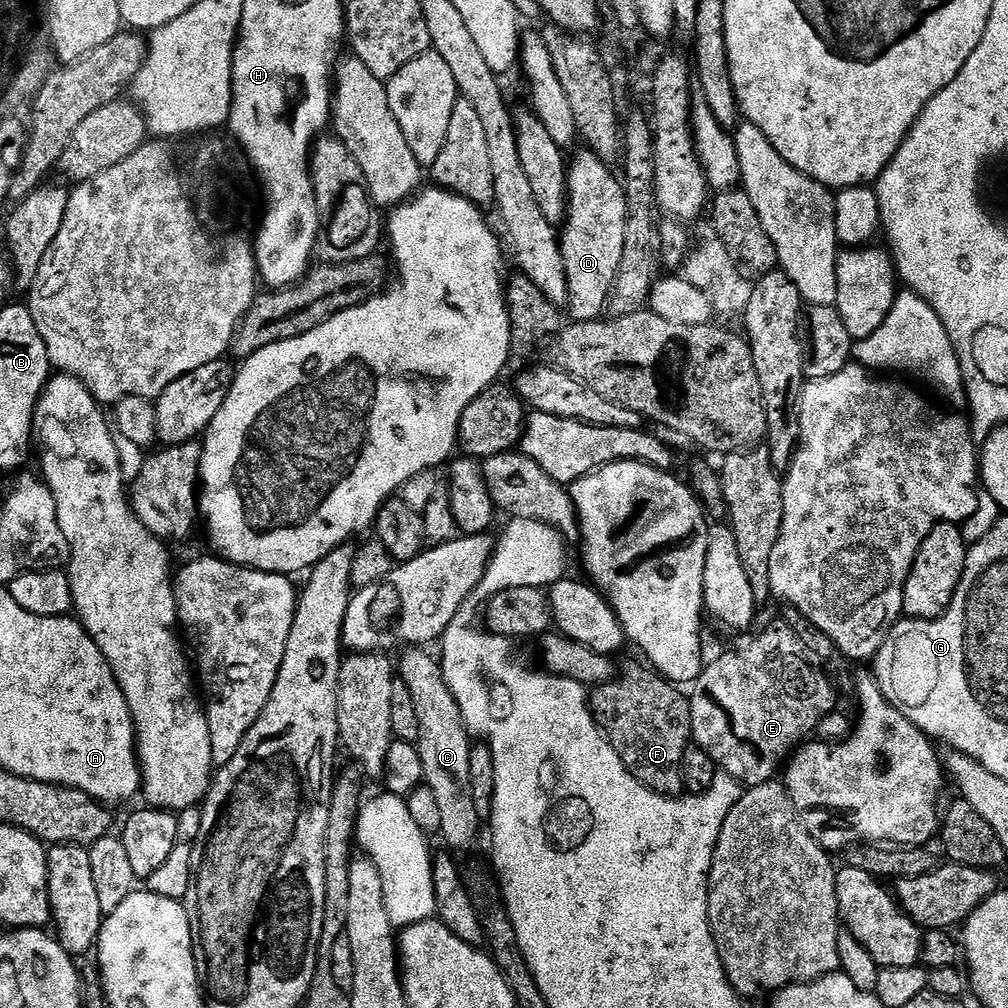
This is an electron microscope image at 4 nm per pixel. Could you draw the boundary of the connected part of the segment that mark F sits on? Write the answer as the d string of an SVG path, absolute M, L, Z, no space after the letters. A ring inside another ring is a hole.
M640 664L626 665L616 679L591 689L592 717L631 776L660 796L680 798L685 795L683 756L693 743L690 699L672 681Z

